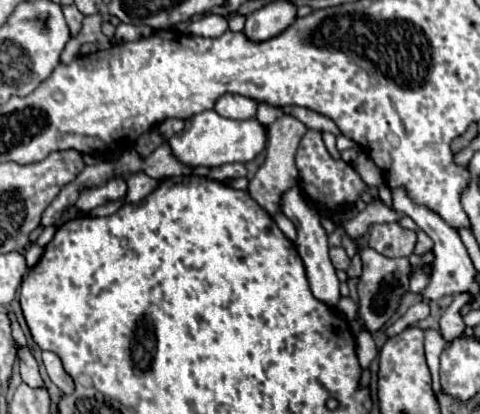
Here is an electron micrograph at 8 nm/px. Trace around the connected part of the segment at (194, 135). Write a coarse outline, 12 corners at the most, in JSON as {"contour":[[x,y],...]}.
{"contour":[[215,110],[167,140],[185,166],[249,162],[267,144],[255,120]]}

